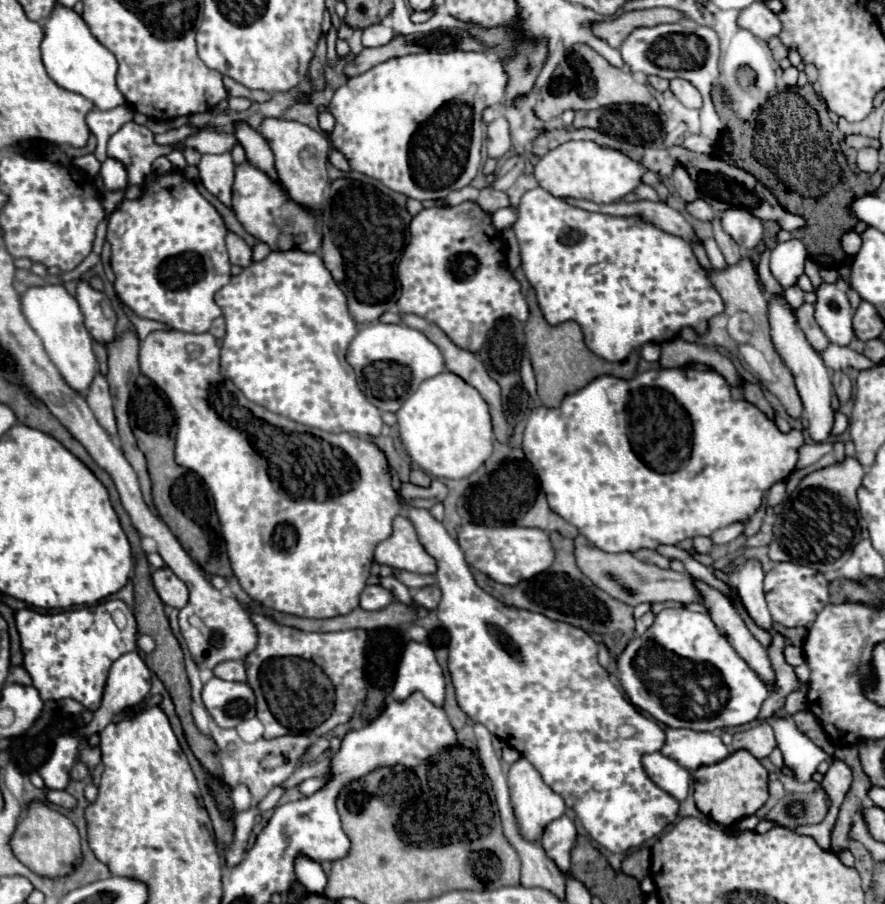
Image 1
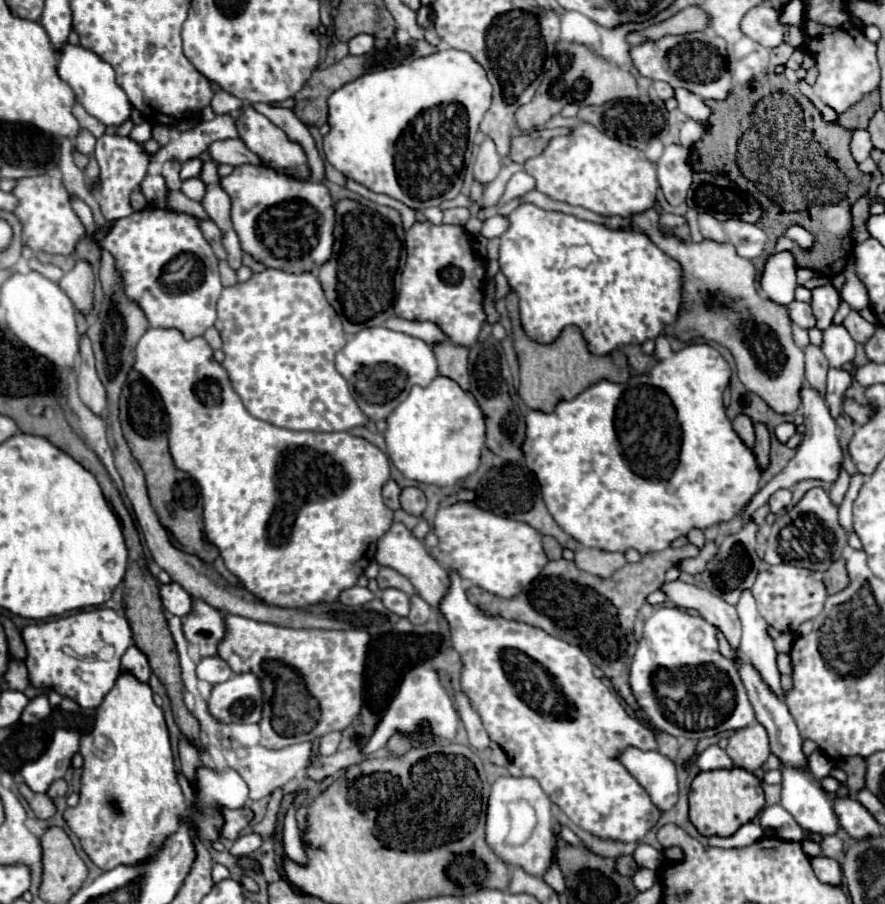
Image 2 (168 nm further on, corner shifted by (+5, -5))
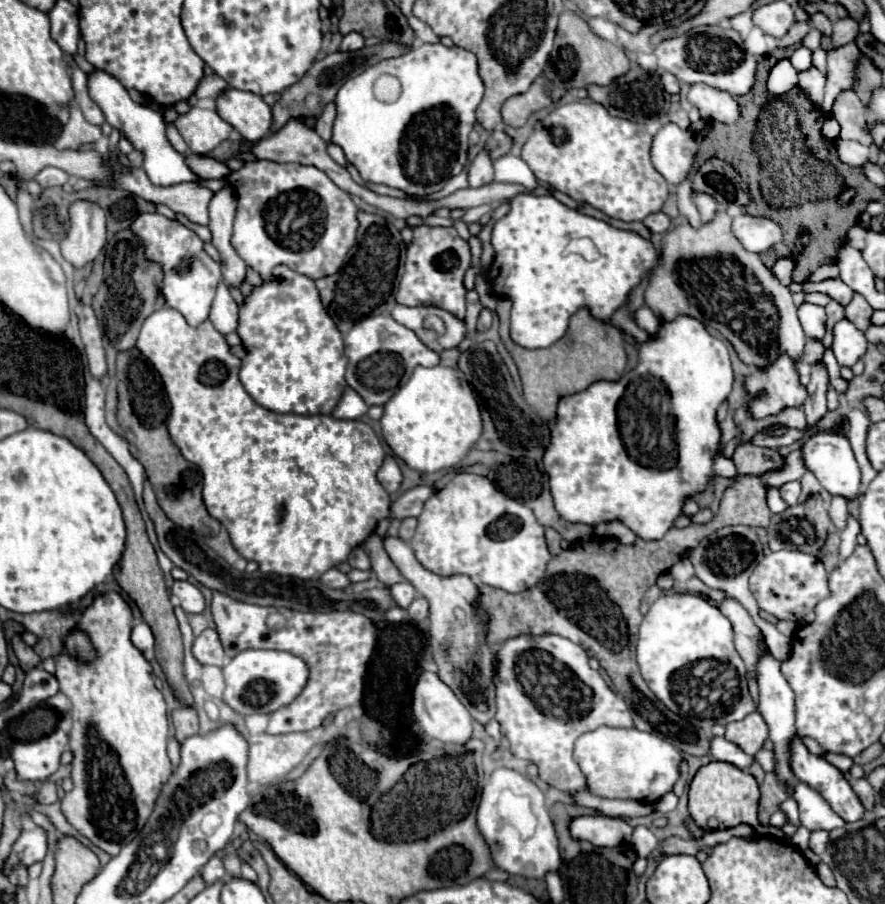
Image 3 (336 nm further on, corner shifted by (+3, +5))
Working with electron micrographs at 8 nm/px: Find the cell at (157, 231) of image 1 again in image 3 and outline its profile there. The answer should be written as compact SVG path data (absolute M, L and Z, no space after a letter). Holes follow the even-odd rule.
M141 213L129 229L141 239L141 243L145 243L145 259L157 263L163 271L161 293L165 297L165 305L177 309L189 325L203 323L209 317L217 283L221 281L221 265L205 253L203 241L197 233L159 213Z

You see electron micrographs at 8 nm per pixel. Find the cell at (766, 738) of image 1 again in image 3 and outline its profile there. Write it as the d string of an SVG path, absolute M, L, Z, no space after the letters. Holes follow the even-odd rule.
M751 713L741 721L733 721L727 725L725 739L741 747L747 755L755 755L759 749L763 749L765 739L769 737L769 729L761 713Z

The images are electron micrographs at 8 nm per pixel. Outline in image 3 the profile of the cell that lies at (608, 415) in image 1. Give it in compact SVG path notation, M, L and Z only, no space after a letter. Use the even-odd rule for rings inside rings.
M679 315L671 323L663 321L659 333L649 337L641 345L639 365L635 369L631 369L629 373L625 373L623 379L619 379L619 381L595 381L581 393L561 397L559 407L557 407L557 421L551 429L551 443L543 453L543 467L545 467L545 471L551 479L551 495L553 495L555 509L559 511L559 515L569 523L585 523L585 525L591 525L591 527L595 527L599 523L607 523L607 521L621 521L637 537L641 537L645 541L663 539L665 533L669 531L669 527L673 527L673 521L681 515L685 501L689 497L697 495L697 493L703 493L713 475L721 475L721 469L725 469L725 467L731 469L731 475L737 475L737 467L735 467L733 459L725 457L719 449L721 427L719 427L719 421L717 421L717 407L731 393L731 385L733 385L733 367L731 367L729 351L723 345L723 341L719 341L717 337L711 337L701 321L687 317L687 315Z

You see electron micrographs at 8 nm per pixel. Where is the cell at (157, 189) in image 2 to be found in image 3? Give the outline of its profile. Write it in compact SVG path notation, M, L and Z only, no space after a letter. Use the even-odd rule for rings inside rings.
M93 69L87 75L87 87L89 87L89 97L101 107L107 123L117 127L133 143L135 149L143 151L143 155L145 155L143 169L145 169L145 173L147 173L147 177L149 177L149 181L153 185L175 185L175 183L199 179L185 165L185 157L171 147L171 143L169 143L169 139L165 135L165 121L163 121L163 113L161 111L135 103L129 97L127 89L119 83L119 79L113 77L107 71L101 71L101 69Z

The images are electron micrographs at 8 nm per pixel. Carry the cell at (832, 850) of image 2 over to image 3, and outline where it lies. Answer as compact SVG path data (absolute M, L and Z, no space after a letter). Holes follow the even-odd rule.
M813 831L811 839L809 839L809 847L813 849L813 853L823 855L825 847L829 843L829 831Z

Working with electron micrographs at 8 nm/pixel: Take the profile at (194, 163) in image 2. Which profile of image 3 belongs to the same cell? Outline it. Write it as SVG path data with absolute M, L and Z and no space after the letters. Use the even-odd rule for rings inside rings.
M187 155L187 165L189 169L199 177L199 179L221 179L229 173L229 169L219 163L217 159L209 157L209 155Z

